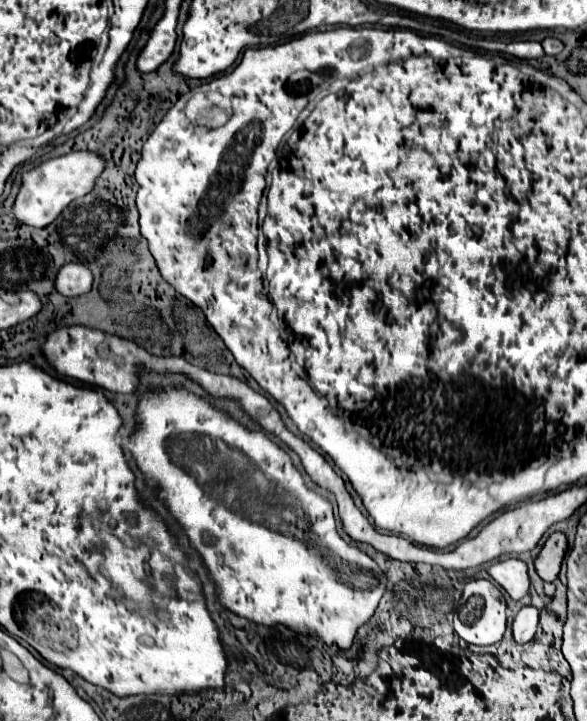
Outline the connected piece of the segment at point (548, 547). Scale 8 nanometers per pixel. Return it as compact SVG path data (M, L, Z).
M552 533L548 537L548 541L544 543L542 551L538 553L538 557L534 561L536 573L540 575L542 581L554 583L558 579L560 565L562 565L566 549L568 549L568 543L566 543L566 537L562 533Z

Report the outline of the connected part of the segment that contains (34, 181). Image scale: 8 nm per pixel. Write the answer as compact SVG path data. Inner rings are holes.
M74 151L58 159L50 159L40 163L38 167L22 173L22 187L14 199L12 215L20 225L30 227L48 227L74 199L84 197L92 191L96 177L102 173L104 161L96 153Z

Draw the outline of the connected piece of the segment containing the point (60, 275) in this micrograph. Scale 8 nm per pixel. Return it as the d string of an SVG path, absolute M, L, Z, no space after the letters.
M68 263L56 273L56 291L64 297L78 297L92 287L92 273L80 263Z

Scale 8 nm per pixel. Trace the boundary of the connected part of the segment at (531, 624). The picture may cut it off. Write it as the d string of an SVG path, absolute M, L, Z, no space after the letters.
M532 605L520 609L520 613L514 617L512 623L512 637L516 643L528 643L534 637L538 627L538 615L540 611Z

